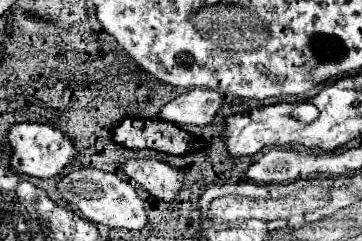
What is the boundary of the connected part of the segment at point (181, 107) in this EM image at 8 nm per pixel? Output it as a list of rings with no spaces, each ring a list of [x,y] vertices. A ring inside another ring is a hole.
[[[194,88],[178,98],[166,102],[160,110],[160,120],[174,124],[210,124],[218,108],[222,106],[222,96],[214,90]]]

